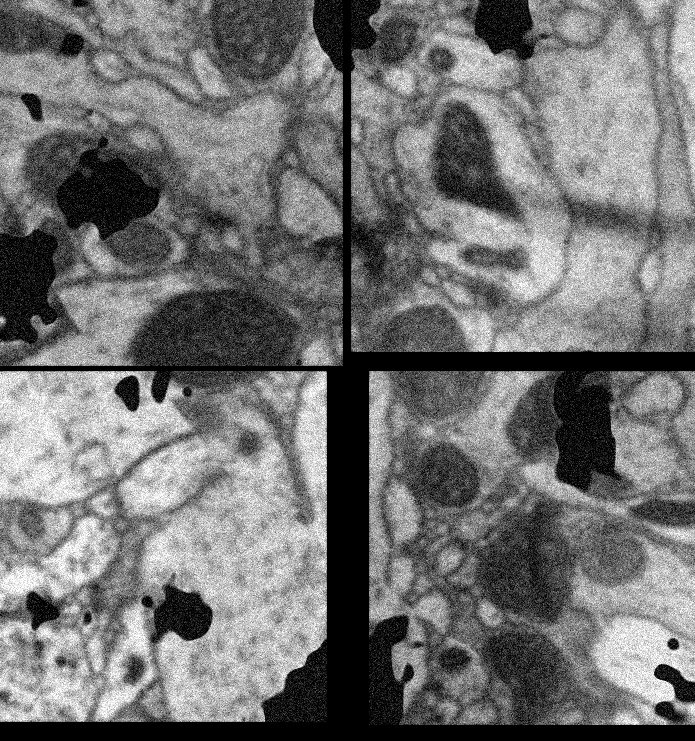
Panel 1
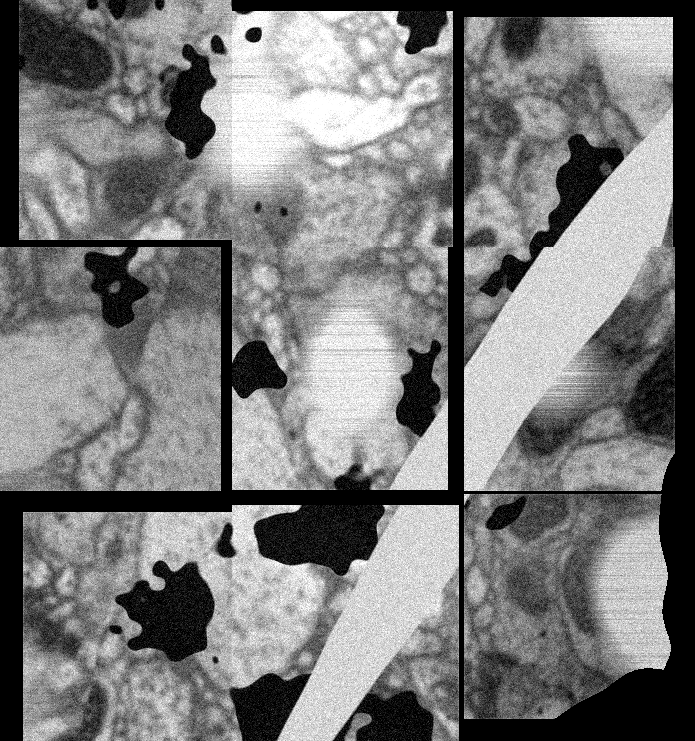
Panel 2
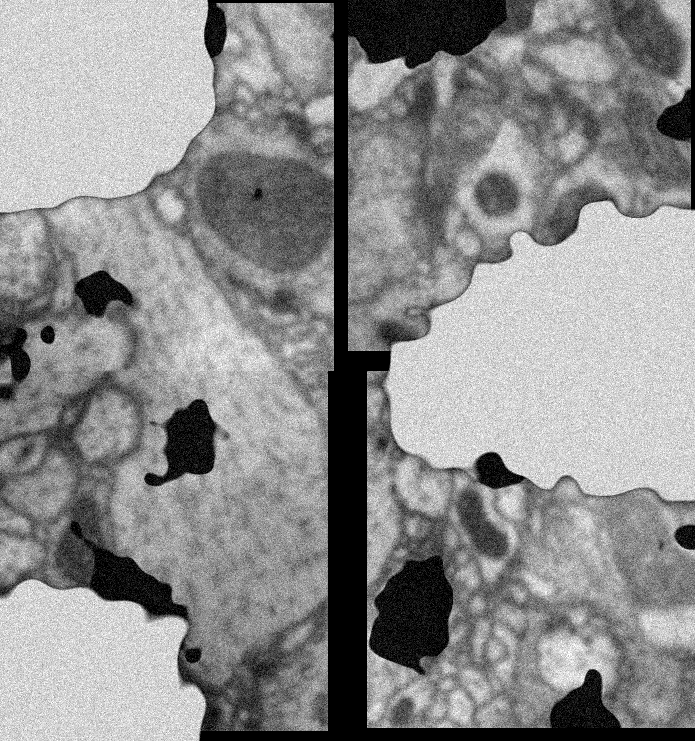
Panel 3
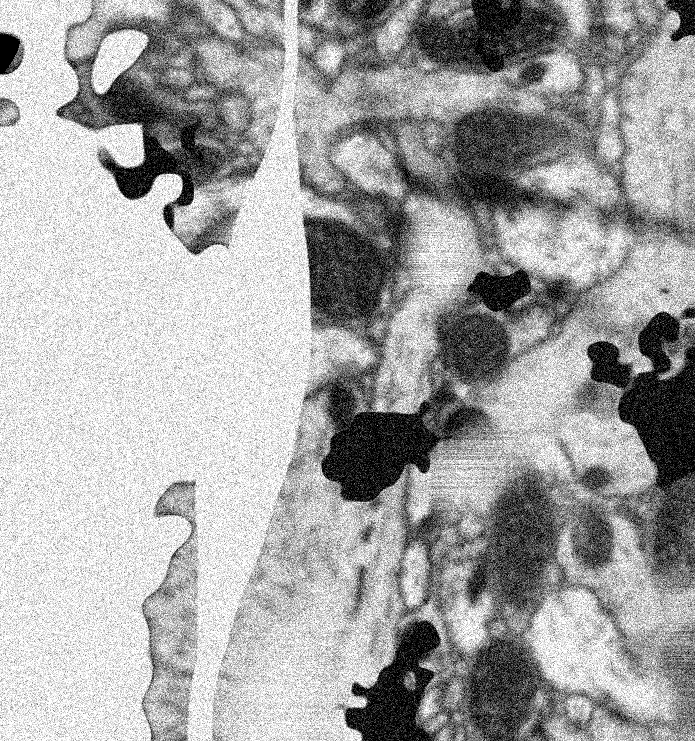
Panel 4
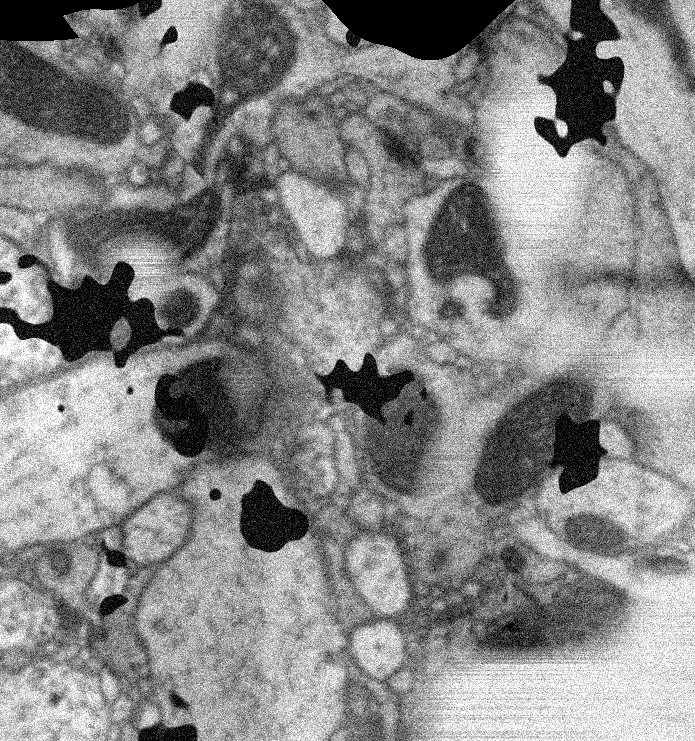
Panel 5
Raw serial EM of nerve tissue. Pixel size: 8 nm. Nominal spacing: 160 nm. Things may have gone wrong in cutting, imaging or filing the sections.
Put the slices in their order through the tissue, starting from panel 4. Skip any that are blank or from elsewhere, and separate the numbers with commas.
4, 1, 5, 2, 3

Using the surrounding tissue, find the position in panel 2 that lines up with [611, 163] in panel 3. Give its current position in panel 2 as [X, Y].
[654, 254]

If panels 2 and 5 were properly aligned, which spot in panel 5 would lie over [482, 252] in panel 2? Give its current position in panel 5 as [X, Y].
[504, 335]

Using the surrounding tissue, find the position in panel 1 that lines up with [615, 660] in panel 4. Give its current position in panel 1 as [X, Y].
[659, 649]

